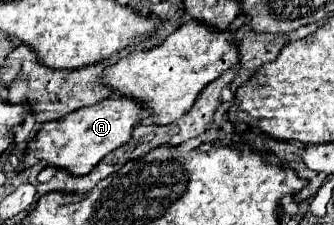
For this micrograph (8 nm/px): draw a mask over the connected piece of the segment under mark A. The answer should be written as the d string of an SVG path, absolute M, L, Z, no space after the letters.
M106 98L94 106L80 108L72 114L66 114L60 120L52 120L42 124L38 134L28 142L28 148L24 152L24 160L20 166L16 166L16 172L22 172L26 168L32 168L38 162L44 162L46 166L62 168L68 174L84 176L88 174L106 154L112 150L124 146L124 142L130 140L130 134L134 126L140 120L142 106L138 102L132 102L132 98Z

